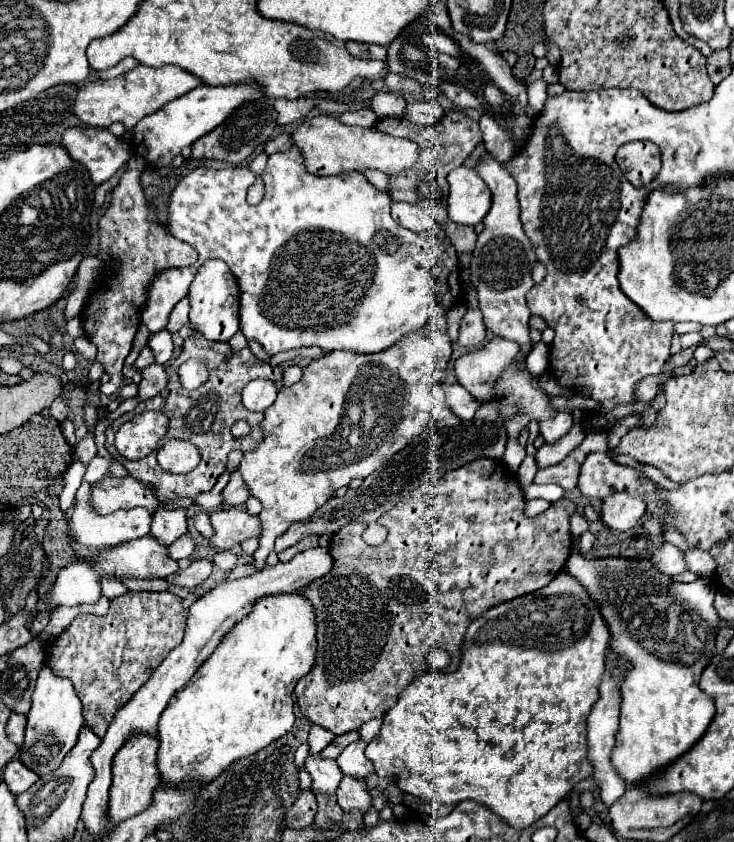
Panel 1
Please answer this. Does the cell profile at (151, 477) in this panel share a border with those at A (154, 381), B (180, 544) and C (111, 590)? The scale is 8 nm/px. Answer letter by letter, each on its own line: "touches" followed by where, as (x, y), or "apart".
A: touches (161, 389)
B: apart
C: apart

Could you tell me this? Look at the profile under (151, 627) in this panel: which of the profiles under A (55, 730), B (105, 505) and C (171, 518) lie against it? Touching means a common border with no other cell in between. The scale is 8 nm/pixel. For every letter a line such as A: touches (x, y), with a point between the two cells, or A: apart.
A: touches (73, 687)
B: apart
C: apart

